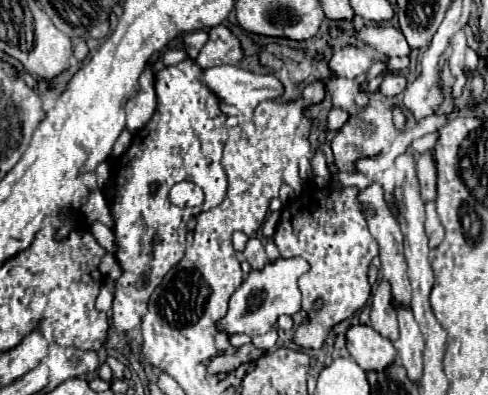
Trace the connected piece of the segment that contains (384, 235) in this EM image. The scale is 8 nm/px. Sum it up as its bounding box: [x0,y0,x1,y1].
[358,185,412,305]

